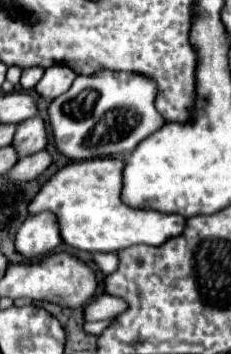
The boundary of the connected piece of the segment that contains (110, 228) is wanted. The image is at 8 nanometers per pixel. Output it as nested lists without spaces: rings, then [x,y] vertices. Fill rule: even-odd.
[[[111,157],[69,163],[39,189],[27,211],[29,215],[51,211],[57,217],[63,243],[89,253],[113,253],[131,245],[161,245],[181,233],[185,217],[131,209],[121,203],[121,171],[123,163]]]

